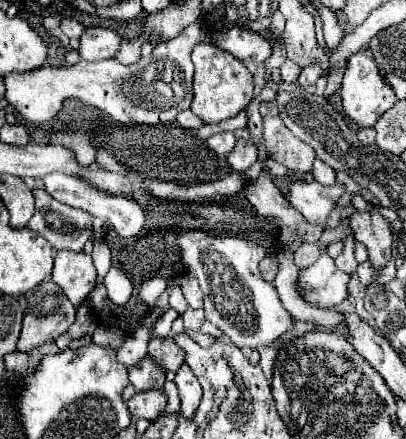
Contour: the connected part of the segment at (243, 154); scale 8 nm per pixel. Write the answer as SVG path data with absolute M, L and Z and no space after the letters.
M238 140L238 146L230 152L228 164L234 172L246 172L258 160L258 150L252 142Z

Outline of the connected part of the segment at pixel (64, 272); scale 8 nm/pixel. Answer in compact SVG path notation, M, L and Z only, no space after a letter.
M58 250L54 258L52 280L64 290L74 306L80 306L82 300L94 290L96 268L92 256L86 252Z

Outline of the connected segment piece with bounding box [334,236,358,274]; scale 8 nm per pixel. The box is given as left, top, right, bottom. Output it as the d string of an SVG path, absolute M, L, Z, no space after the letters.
M346 236L342 240L342 244L344 244L344 250L340 256L334 258L334 262L336 262L336 268L340 268L346 274L352 274L352 272L356 272L356 266L358 266L358 262L354 258L354 236Z

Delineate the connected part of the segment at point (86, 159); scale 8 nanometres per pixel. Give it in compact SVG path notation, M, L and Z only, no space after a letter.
M74 132L74 134L54 134L52 140L54 144L64 144L70 146L78 158L78 162L82 162L82 166L92 164L96 160L96 148L90 142L90 136L84 132Z

